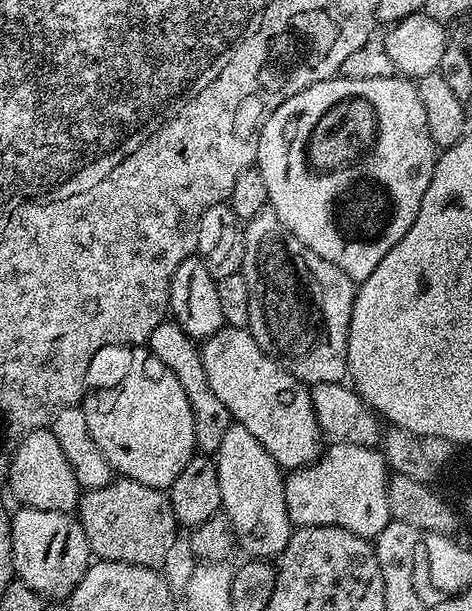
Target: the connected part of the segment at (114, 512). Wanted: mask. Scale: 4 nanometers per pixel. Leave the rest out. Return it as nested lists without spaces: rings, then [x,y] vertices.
[[[116,477],[98,489],[85,490],[78,504],[78,518],[88,538],[88,548],[97,560],[109,559],[160,569],[176,543],[178,524],[167,494],[161,488],[142,485],[133,479]]]

